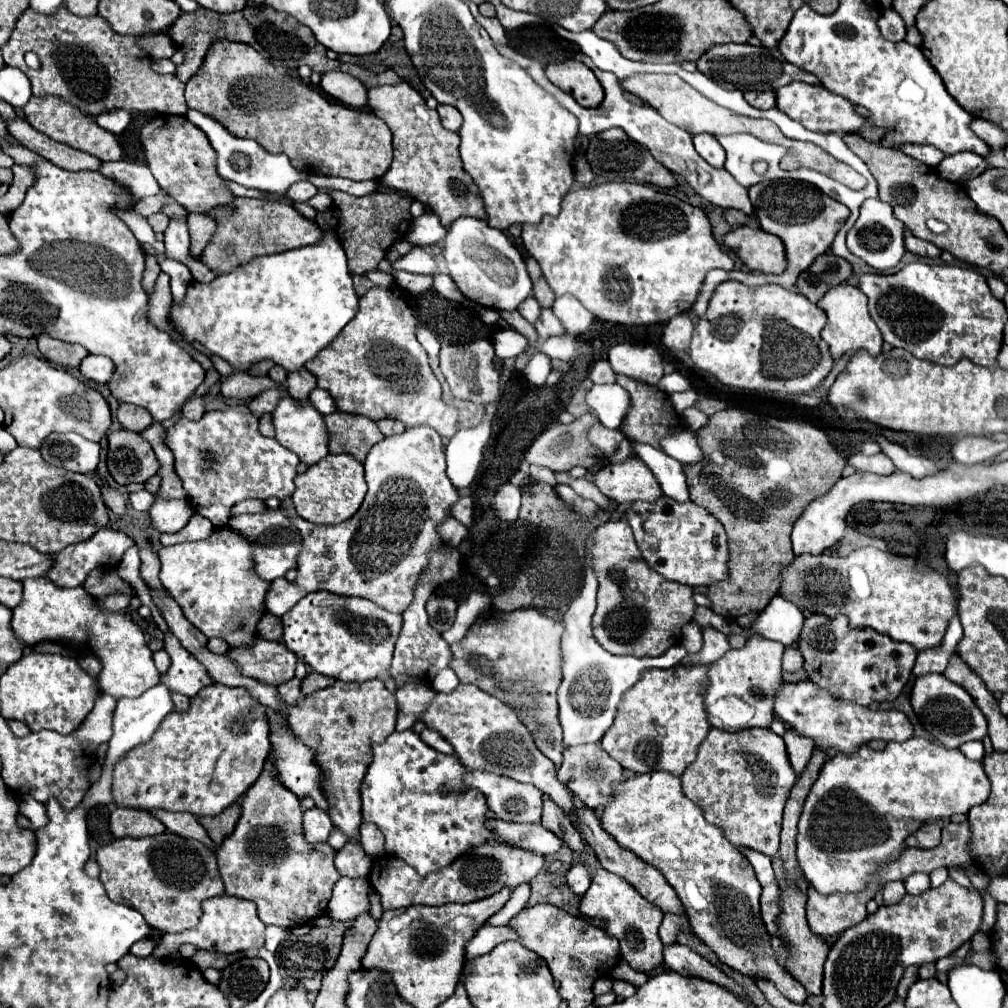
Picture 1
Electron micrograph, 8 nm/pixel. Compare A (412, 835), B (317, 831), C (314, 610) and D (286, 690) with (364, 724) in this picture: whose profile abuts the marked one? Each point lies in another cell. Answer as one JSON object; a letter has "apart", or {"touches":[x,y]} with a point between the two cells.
{"A":{"touches":[365,773]},"B":{"touches":[330,818]},"C":{"touches":[358,682]},"D":{"touches":[295,703]}}

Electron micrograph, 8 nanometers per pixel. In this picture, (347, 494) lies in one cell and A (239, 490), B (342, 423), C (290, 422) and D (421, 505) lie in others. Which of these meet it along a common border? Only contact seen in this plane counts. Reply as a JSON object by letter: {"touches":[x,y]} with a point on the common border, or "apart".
{"A":{"touches":[294,485]},"B":{"touches":[349,454]},"C":{"touches":[319,460]},"D":{"touches":[338,522]}}

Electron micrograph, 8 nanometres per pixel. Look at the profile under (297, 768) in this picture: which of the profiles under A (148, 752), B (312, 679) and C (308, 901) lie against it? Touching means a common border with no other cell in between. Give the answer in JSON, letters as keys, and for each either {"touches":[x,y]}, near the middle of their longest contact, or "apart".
{"A":{"touches":[270,730]},"B":"apart","C":{"touches":[281,781]}}

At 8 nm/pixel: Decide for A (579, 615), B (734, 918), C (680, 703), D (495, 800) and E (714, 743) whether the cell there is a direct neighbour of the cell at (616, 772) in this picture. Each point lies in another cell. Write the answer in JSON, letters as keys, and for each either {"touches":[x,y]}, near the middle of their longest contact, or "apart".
{"A":{"touches":[581,743]},"B":{"touches":[613,792]},"C":{"touches":[611,755]},"D":"apart","E":"apart"}

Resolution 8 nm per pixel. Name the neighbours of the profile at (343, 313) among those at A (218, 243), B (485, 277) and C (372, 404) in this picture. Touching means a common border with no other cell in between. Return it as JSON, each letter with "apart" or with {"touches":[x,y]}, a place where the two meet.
{"A":{"touches":[273,253]},"B":"apart","C":{"touches":[337,333]}}

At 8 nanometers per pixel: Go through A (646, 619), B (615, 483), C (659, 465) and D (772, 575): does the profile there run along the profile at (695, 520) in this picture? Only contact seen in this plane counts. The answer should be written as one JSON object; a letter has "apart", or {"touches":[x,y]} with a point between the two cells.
{"A":{"touches":[647,561]},"B":{"touches":[647,501]},"C":{"touches":[675,499]},"D":{"touches":[726,535]}}

